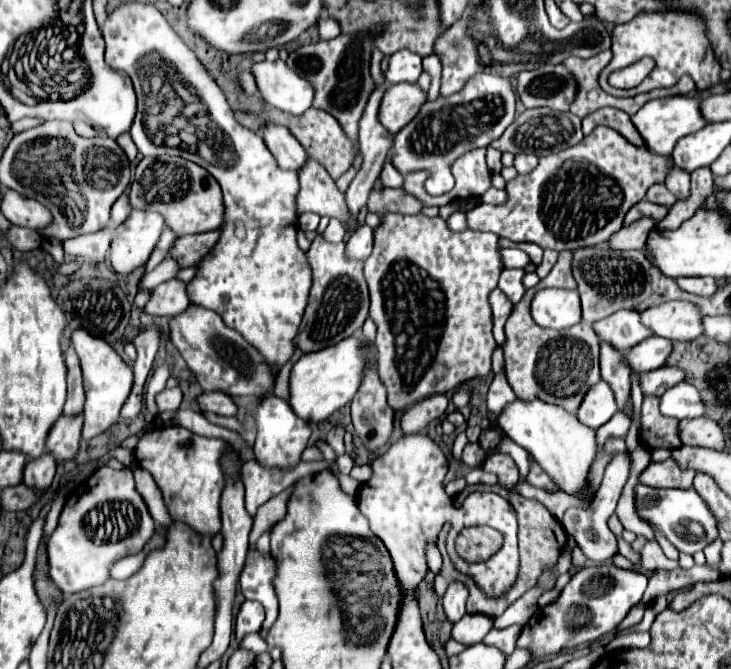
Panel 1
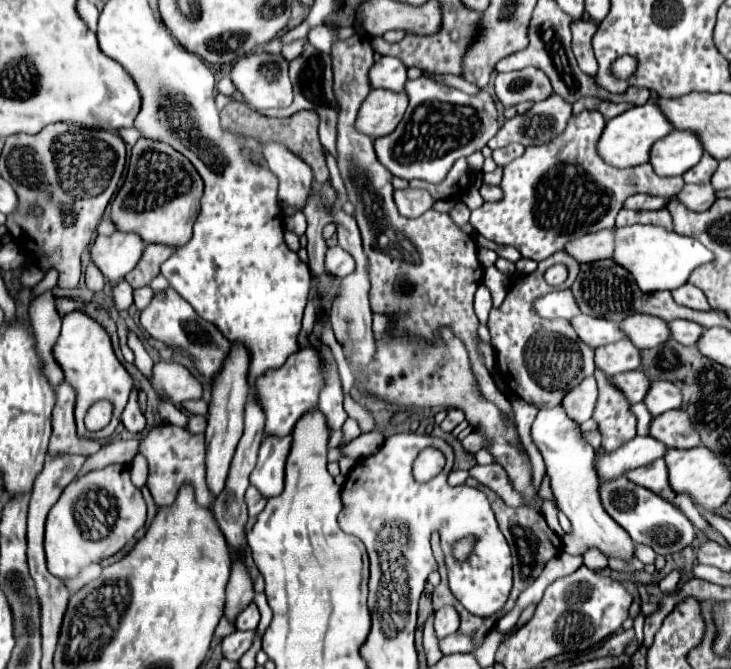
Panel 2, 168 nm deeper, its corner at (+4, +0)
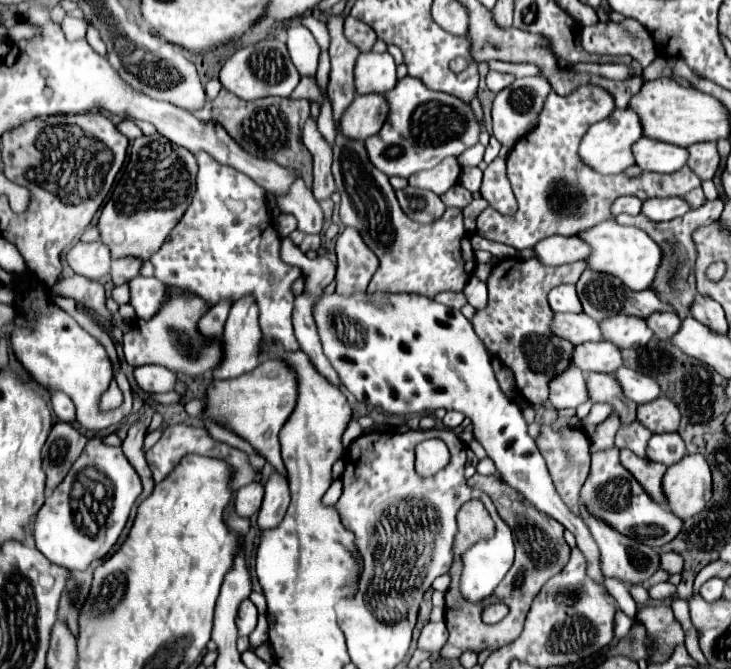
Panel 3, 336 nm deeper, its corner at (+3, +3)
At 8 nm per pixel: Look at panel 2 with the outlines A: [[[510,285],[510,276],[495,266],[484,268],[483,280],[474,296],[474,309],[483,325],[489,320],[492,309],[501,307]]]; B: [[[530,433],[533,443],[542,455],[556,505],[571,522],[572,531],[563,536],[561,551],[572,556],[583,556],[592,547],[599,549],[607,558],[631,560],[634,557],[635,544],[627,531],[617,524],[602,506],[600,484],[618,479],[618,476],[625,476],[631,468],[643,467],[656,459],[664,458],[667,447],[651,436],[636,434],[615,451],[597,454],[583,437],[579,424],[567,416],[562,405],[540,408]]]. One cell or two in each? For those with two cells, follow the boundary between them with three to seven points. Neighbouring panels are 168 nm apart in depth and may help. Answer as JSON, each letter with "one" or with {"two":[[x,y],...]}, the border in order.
{"A":{"two":[[481,282],[490,293],[491,304],[494,307]]},"B":{"two":[[597,454],[594,458],[593,467],[600,483]]}}

